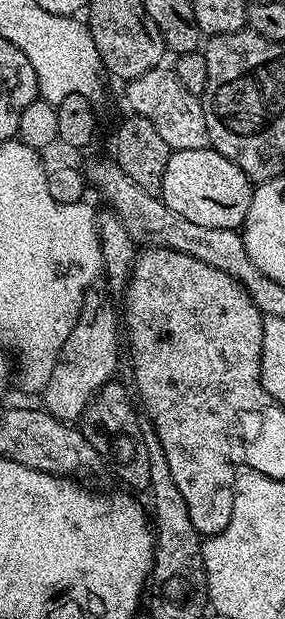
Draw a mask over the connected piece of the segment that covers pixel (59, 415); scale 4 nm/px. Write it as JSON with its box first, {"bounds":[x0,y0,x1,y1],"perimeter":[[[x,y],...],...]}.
{"bounds":[42,307,122,422],"perimeter":[[[110,307],[102,308],[91,321],[84,319],[75,325],[66,343],[62,343],[54,375],[42,391],[42,408],[59,421],[79,422],[98,390],[117,376],[116,368],[120,365],[120,341],[122,345],[118,313]]]}

